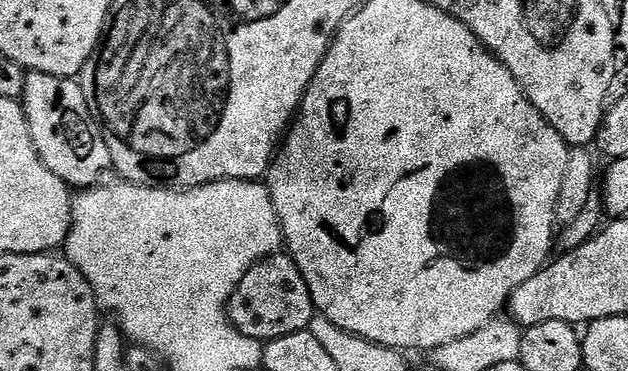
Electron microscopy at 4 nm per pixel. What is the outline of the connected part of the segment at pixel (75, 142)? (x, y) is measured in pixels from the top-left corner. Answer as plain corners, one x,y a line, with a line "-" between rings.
26,73
26,82
22,88
20,104
26,122
28,123
28,135
32,135
32,143
36,147
36,155
40,155
40,163
52,171
64,184
71,187
93,187
103,180
107,172
111,172
110,152
108,143
104,143
104,135
100,127
94,122
92,111
84,99
84,91
81,84
72,77
57,77
47,73

